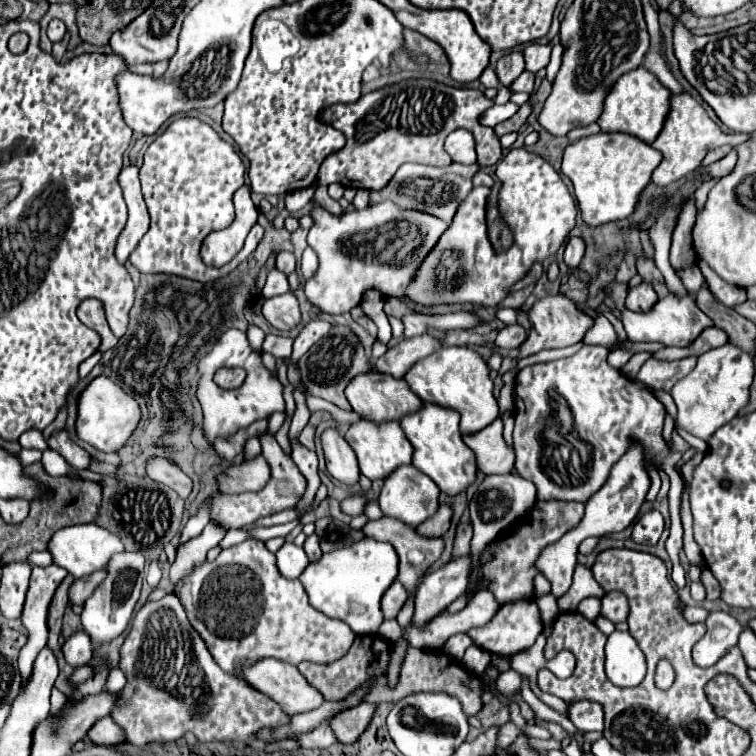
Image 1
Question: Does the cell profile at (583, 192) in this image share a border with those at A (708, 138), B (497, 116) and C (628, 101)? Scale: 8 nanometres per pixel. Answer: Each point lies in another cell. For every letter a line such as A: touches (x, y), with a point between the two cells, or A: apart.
A: touches (659, 162)
B: apart
C: touches (627, 133)

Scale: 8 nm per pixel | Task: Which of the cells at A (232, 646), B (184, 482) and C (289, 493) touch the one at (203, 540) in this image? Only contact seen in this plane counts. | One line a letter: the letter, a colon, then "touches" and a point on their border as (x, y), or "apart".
A: touches (190, 571)
B: apart
C: touches (217, 526)

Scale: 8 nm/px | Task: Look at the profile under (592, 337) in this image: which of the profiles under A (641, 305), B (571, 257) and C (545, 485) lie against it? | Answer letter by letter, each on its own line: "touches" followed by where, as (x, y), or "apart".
A: apart
B: apart
C: touches (598, 345)

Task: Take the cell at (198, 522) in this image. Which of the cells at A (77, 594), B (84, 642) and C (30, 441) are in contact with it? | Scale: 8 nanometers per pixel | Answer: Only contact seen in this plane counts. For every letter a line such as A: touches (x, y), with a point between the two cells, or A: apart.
A: apart
B: apart
C: apart

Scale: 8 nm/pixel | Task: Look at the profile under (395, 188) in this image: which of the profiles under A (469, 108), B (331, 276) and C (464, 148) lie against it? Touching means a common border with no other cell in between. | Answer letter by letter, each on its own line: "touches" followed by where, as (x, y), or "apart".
A: touches (406, 163)
B: touches (413, 208)
C: touches (463, 163)

